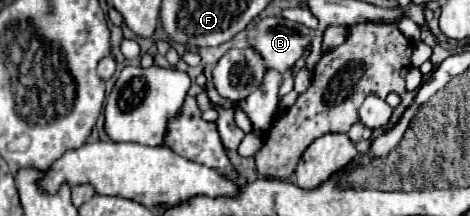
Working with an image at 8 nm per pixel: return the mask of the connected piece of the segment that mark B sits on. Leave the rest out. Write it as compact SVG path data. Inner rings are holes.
M264 17L248 33L248 45L262 55L268 69L284 73L300 59L312 35L314 31L300 23L284 17Z

